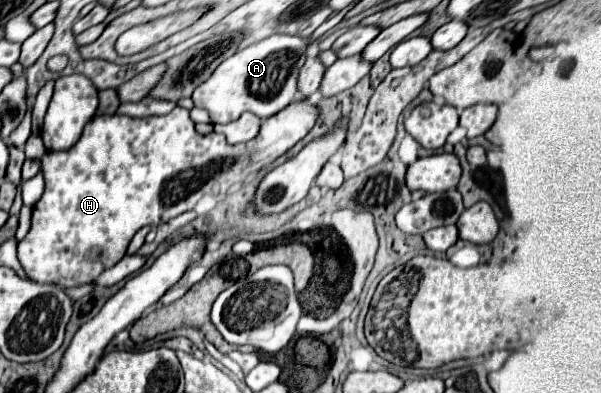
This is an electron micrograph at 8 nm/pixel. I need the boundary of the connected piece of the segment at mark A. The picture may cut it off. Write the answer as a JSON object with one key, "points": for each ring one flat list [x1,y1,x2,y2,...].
{"points":[[274,34,244,50,238,50,224,64,220,64,204,84,194,90,194,104,208,110,214,124,232,122,240,118,242,112,252,112,262,120,274,116,296,98,298,72,306,62,308,44,310,38]]}

